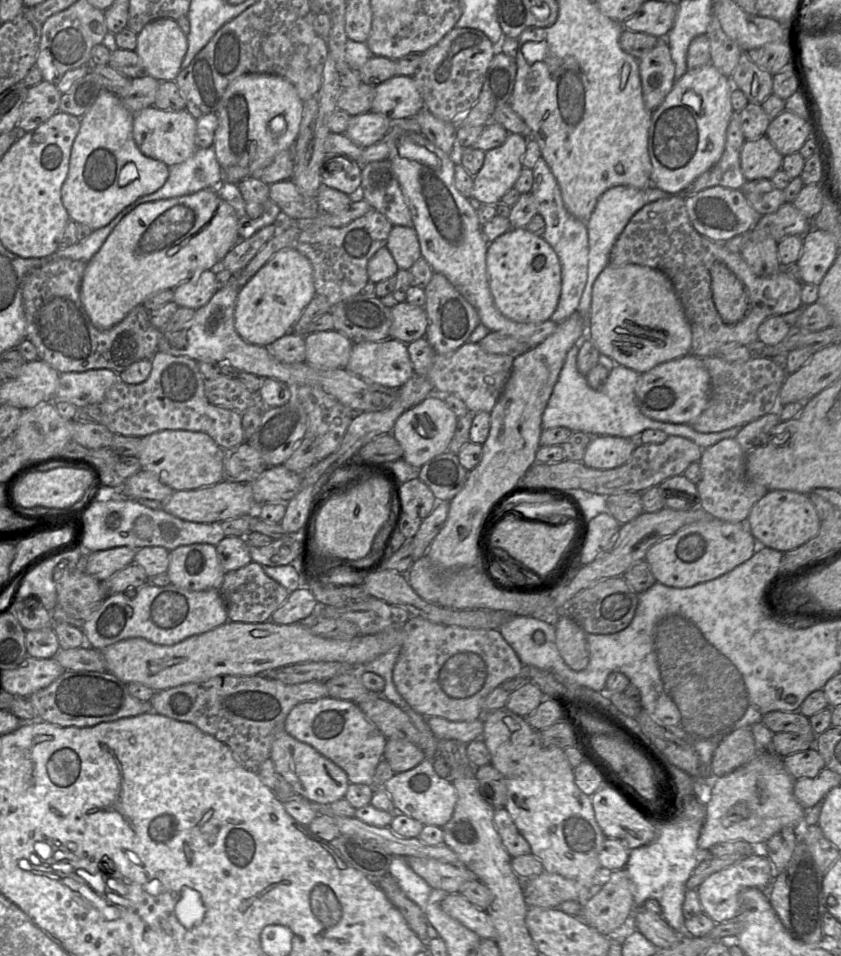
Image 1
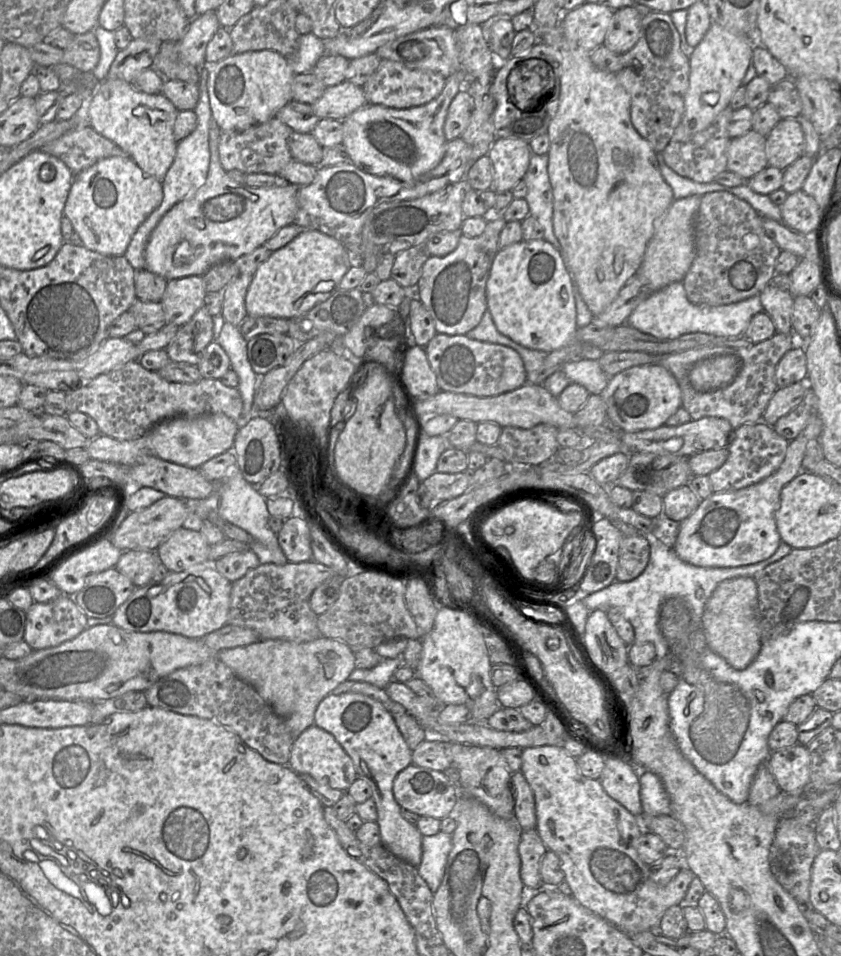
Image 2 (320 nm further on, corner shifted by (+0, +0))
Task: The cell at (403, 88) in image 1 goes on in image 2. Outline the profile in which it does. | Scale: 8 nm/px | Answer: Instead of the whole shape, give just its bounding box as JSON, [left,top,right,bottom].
[311,81,367,120]

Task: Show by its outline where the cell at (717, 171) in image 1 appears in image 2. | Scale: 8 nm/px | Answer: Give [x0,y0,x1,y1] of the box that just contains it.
[662,106,733,183]

